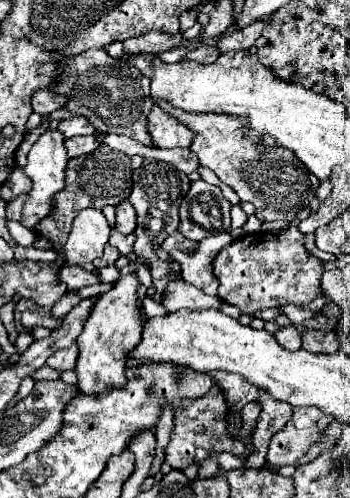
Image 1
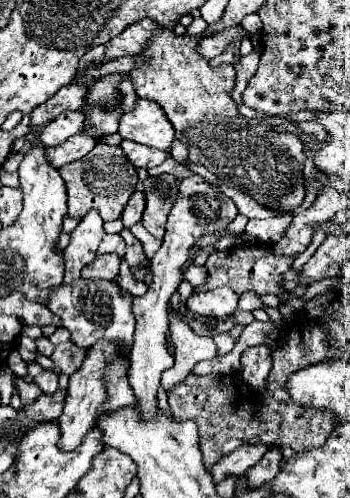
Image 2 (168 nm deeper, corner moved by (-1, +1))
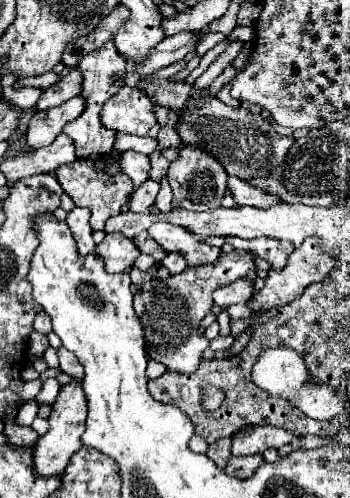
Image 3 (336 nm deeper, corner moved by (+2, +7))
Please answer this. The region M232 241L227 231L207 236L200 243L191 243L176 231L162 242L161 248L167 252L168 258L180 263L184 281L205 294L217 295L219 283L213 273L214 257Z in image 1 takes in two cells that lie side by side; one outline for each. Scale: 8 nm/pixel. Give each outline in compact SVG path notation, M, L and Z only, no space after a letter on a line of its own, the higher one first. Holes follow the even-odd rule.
M176 231L162 242L161 248L163 248L167 254L173 252L174 249L181 250L181 252L185 253L192 253L195 251L195 248L197 248L197 243L191 243L190 240L187 240L182 234Z
M228 231L222 232L222 234L207 236L197 243L197 248L192 253L174 249L173 252L169 252L168 258L180 263L184 281L199 288L205 294L217 295L219 283L213 273L214 257L232 241Z

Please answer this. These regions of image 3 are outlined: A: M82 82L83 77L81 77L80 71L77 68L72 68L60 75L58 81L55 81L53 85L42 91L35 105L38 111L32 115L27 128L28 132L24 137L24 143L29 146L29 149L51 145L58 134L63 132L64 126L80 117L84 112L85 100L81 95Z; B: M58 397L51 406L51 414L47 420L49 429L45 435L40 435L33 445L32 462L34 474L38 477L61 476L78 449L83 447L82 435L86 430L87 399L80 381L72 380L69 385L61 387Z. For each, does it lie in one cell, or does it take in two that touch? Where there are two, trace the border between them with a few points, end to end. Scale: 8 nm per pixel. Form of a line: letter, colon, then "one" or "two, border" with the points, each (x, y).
A: two, border (80, 94), (68, 98), (61, 104), (44, 110), (38, 110)
B: one

